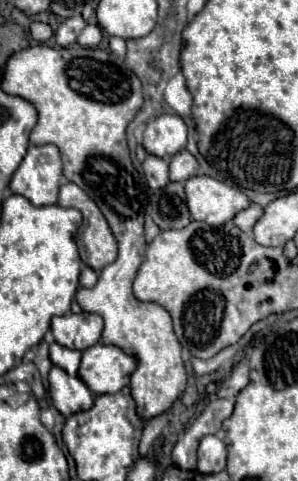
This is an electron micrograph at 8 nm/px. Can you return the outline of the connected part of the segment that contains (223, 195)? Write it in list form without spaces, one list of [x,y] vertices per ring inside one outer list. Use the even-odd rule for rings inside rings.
[[[212,176],[188,178],[186,202],[192,218],[210,226],[222,226],[250,204],[250,200],[238,188]]]

